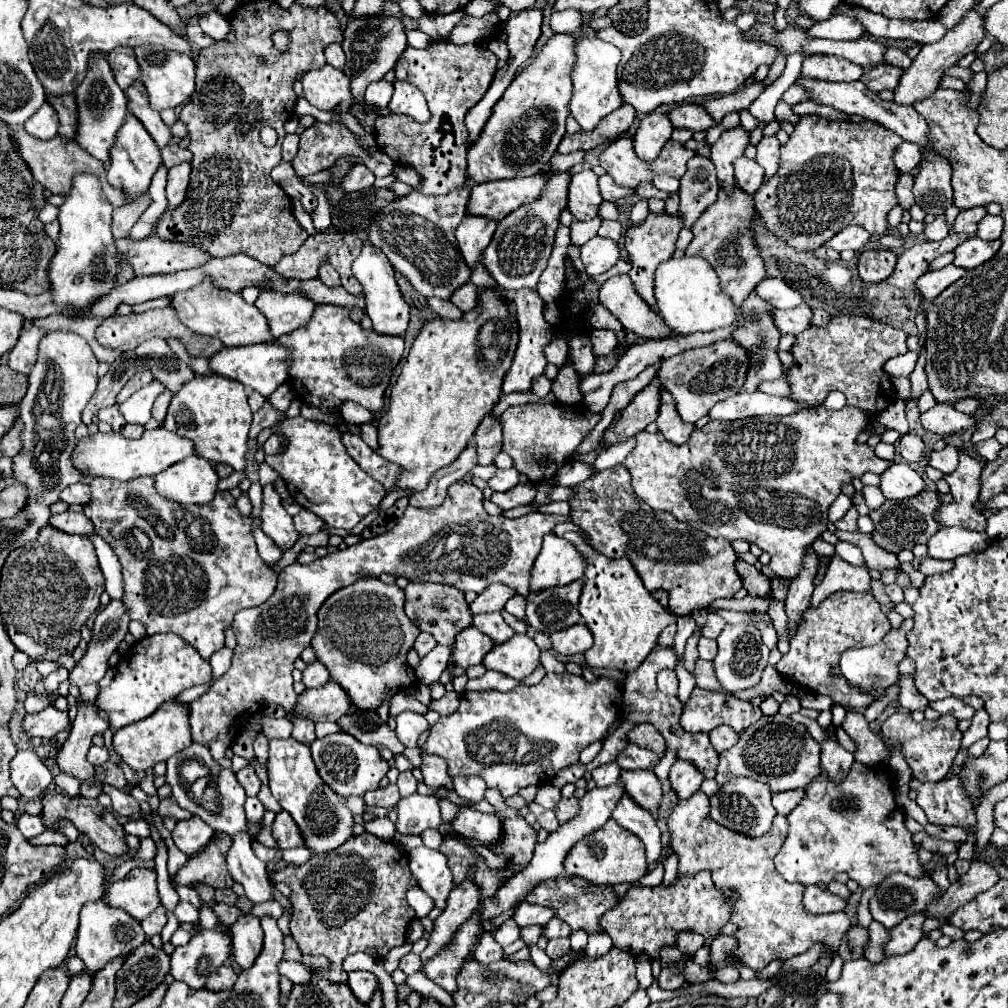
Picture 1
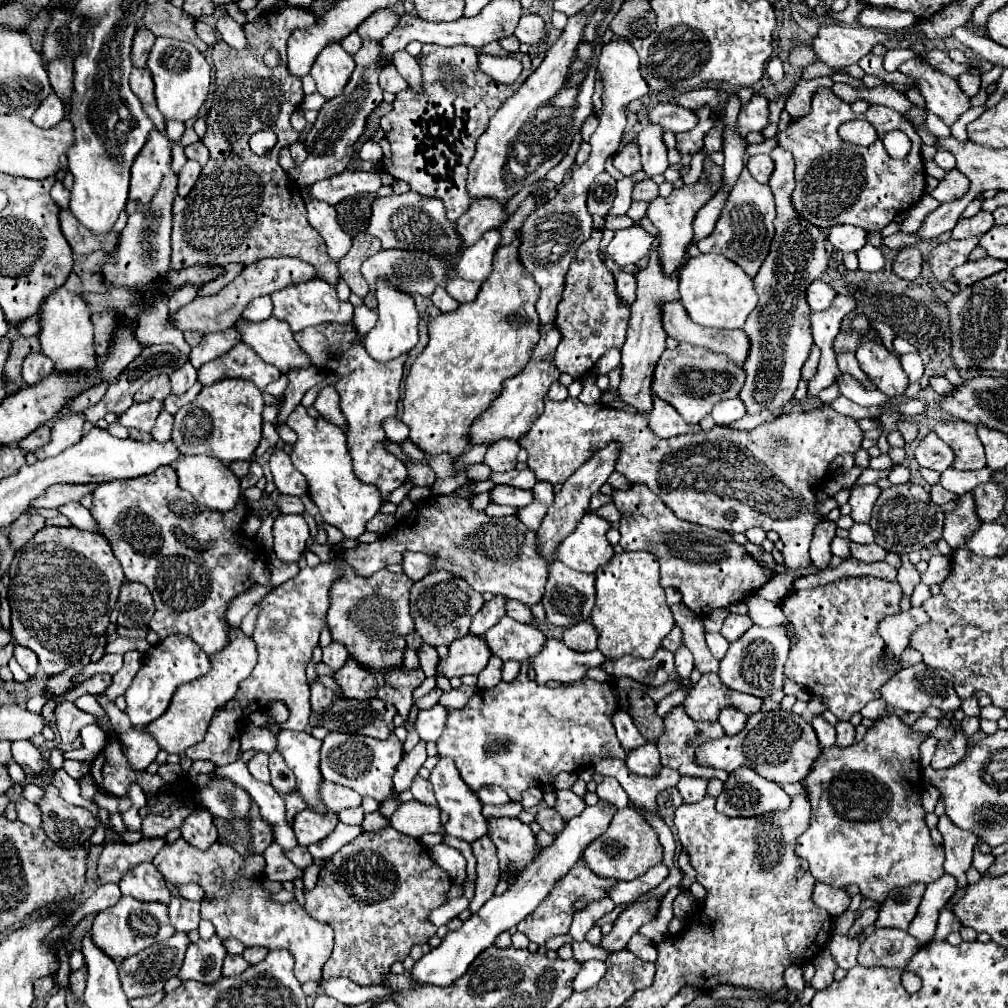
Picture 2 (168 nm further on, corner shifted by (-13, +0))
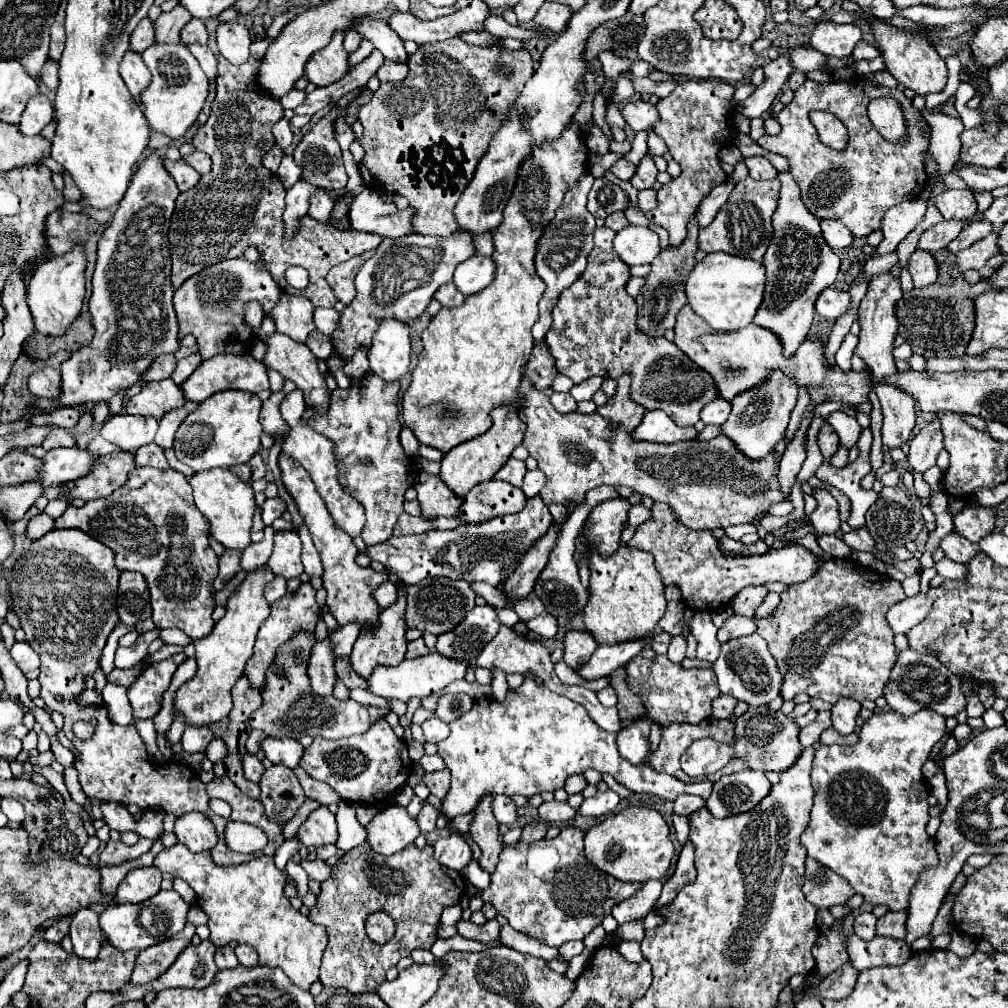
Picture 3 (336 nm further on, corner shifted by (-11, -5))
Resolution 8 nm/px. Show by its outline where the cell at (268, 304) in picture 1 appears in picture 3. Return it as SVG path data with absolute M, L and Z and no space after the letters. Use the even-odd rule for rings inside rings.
M283 295L279 305L269 313L277 325L277 331L289 335L293 341L301 343L315 329L313 305L305 297Z

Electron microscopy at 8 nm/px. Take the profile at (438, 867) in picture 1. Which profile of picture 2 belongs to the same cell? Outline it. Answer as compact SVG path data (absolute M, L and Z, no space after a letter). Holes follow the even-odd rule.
M437 844L429 850L429 856L435 860L435 864L439 864L439 868L443 868L451 876L453 884L463 886L467 878L467 870L465 870L465 858L459 850L447 844Z

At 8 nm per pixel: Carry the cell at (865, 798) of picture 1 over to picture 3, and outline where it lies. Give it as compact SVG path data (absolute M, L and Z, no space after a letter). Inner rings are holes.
M921 709L909 717L903 717L895 711L885 711L885 713L875 713L871 719L865 721L865 725L861 727L859 731L859 741L855 745L821 745L817 751L815 751L815 761L813 761L813 771L811 771L811 781L813 781L813 789L815 789L815 799L813 799L813 809L811 809L811 821L805 829L805 833L801 835L801 843L805 845L807 849L807 855L817 859L821 865L829 867L831 871L835 871L837 875L845 877L851 887L855 889L855 893L863 895L867 903L871 905L885 905L889 907L891 911L901 911L901 909L907 909L909 907L909 893L913 889L913 885L917 883L921 871L925 867L933 867L937 865L937 851L935 851L935 841L927 835L925 831L925 825L929 821L929 803L927 803L927 797L929 797L929 787L925 785L923 781L923 773L921 773L921 767L923 763L927 761L927 757L931 755L931 749L937 741L941 741L945 735L947 735L947 727L945 727L945 717L933 713L931 709Z

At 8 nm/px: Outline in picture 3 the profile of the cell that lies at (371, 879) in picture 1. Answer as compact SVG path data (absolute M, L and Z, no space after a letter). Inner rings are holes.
M365 843L351 849L333 867L333 875L321 883L317 905L309 911L309 919L323 925L329 937L321 963L321 983L325 987L343 987L351 993L377 989L385 981L387 969L397 965L401 957L409 957L413 949L429 949L433 945L441 911L457 905L463 889L461 873L441 867L433 857L431 845L419 849L411 843L389 857L373 853ZM375 909L383 909L397 921L395 937L385 945L373 943L365 933L365 919Z

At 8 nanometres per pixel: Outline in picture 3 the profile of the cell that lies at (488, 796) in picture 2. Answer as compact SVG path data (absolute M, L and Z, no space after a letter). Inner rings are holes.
M495 795L495 799L493 799L493 813L495 813L499 823L511 825L517 819L517 807L511 801L511 797L507 797L507 795Z

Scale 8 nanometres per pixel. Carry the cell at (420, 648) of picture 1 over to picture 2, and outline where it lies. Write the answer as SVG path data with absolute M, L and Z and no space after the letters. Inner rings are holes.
M423 644L417 654L419 654L421 670L425 672L425 676L435 676L435 664L439 662L437 648L435 646L429 646L429 644Z

